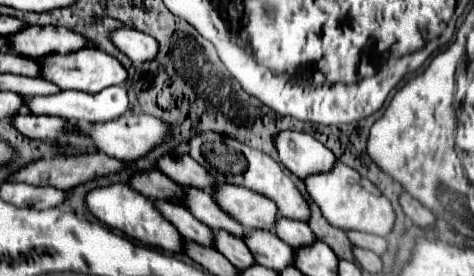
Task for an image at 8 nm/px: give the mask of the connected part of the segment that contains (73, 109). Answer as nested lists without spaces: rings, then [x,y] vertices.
[[[110,86],[98,94],[90,94],[90,92],[82,92],[82,90],[60,90],[58,94],[52,94],[52,96],[22,96],[22,100],[32,114],[58,116],[66,122],[70,120],[70,122],[80,122],[80,124],[114,120],[130,108],[126,88],[122,88],[122,86]]]

